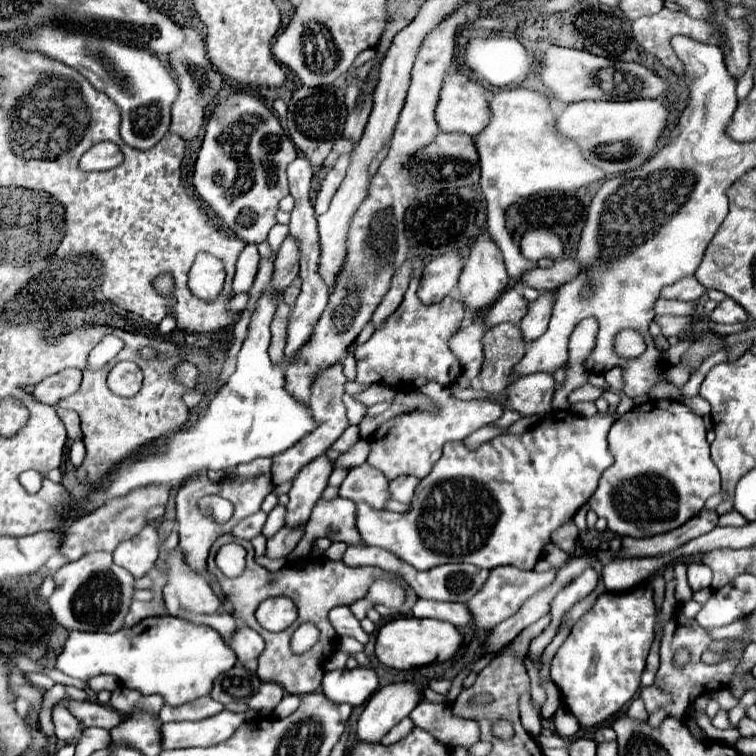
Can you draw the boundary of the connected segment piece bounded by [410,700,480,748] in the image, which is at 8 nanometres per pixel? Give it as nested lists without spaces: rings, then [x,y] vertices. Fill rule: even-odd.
[[[422,700],[412,712],[410,718],[422,730],[428,730],[444,744],[452,746],[472,746],[480,742],[480,728],[476,720],[458,718],[452,714],[448,704],[434,704],[430,700]]]

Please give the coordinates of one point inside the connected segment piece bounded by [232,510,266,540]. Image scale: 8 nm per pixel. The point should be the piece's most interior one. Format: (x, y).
(252, 526)

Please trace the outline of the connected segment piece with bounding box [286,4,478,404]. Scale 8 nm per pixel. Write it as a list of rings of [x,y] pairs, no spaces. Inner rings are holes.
[[[478,4],[460,6],[460,10],[452,14],[452,18],[444,20],[436,30],[432,30],[432,34],[428,34],[428,38],[424,40],[424,46],[420,48],[420,54],[416,56],[416,62],[412,68],[412,84],[406,96],[406,104],[400,112],[400,120],[396,124],[394,136],[390,140],[390,152],[386,160],[380,164],[376,176],[372,178],[366,200],[352,216],[348,238],[346,238],[346,256],[336,276],[336,282],[332,286],[328,304],[320,320],[316,322],[312,336],[296,352],[294,360],[286,368],[286,390],[302,404],[310,402],[310,392],[316,376],[322,370],[338,364],[346,354],[348,346],[354,342],[354,338],[370,322],[372,310],[376,310],[376,306],[380,304],[380,298],[388,292],[392,276],[408,258],[408,242],[404,234],[404,212],[412,204],[416,196],[416,188],[410,184],[406,166],[412,154],[416,154],[416,150],[422,150],[438,134],[438,126],[434,120],[434,106],[442,86],[442,78],[452,64],[456,28],[470,24],[476,16],[478,16]]]

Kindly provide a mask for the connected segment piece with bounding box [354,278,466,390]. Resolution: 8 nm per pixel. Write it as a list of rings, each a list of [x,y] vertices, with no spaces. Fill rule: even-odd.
[[[418,278],[410,282],[408,292],[400,308],[376,330],[368,342],[360,344],[354,352],[358,362],[358,382],[362,384],[388,384],[394,390],[412,390],[424,386],[424,382],[436,380],[444,386],[450,386],[460,374],[460,360],[450,350],[450,338],[460,330],[460,322],[464,318],[464,304],[454,298],[444,298],[436,304],[422,304],[416,296]]]

